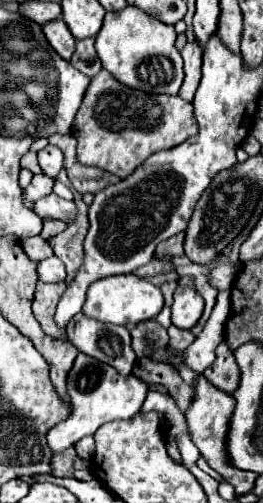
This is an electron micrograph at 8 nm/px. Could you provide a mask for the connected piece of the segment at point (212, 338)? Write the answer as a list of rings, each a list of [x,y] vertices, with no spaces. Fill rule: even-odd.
[[[229,291],[217,295],[215,307],[203,327],[203,331],[195,337],[195,341],[185,349],[185,363],[195,371],[203,373],[215,361],[215,349],[223,341],[223,323],[229,315]]]

